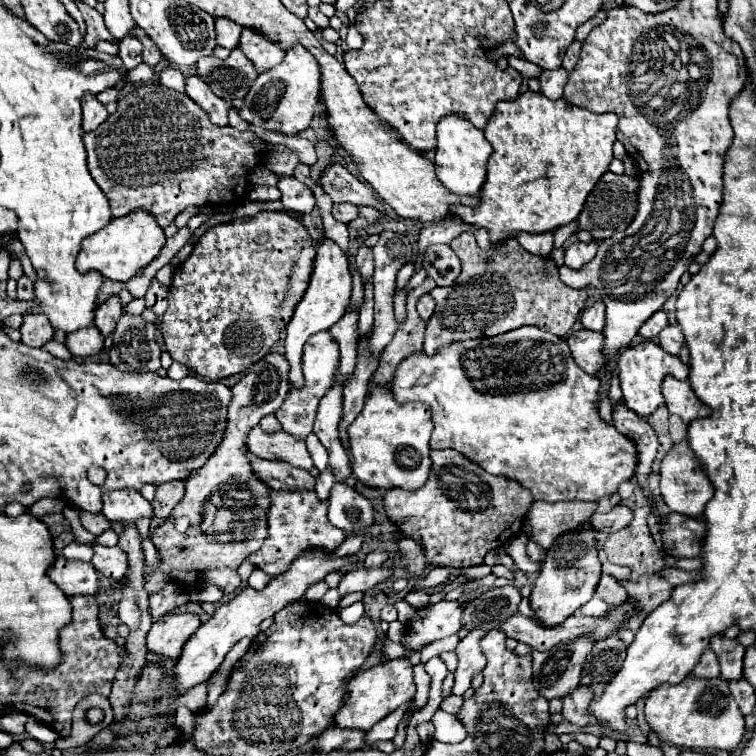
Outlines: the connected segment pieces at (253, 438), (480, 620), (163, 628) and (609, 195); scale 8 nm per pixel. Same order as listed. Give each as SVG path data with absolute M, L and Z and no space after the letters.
M256 425L246 439L246 447L260 459L280 459L284 463L290 463L292 467L300 467L306 471L314 467L304 441L290 439L290 435L284 435L284 431L268 435Z
M514 585L494 587L462 607L462 627L468 631L498 629L500 623L516 613L520 599L520 591Z
M172 611L152 623L148 631L148 649L170 659L178 659L184 643L200 627L198 613L180 613Z
M606 171L600 181L590 191L580 215L578 215L578 231L590 231L594 239L606 239L614 235L614 231L624 231L634 219L638 207L638 175L616 175Z

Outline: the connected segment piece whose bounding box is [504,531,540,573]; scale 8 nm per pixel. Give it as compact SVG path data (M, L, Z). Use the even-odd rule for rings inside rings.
M521 531L514 539L510 539L510 541L504 545L504 549L512 555L514 563L516 563L522 571L526 571L526 573L538 573L540 563L532 563L532 561L528 561L528 557L526 557L528 541L527 533Z

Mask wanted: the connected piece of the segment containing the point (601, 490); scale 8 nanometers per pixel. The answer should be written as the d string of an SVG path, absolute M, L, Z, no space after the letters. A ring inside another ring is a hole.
M518 327L514 331L490 337L490 339L470 339L470 341L462 341L462 343L454 343L454 345L446 345L440 347L434 355L410 355L410 359L404 359L394 373L394 381L392 381L392 391L394 397L400 399L400 403L406 401L422 401L426 405L430 405L430 413L432 413L432 437L430 437L430 447L432 449L454 449L458 453L462 453L464 457L468 457L470 461L478 463L480 467L484 467L488 473L492 475L504 475L510 479L516 479L518 483L522 483L526 489L530 489L532 497L538 501L598 501L606 495L616 493L618 485L622 481L628 481L634 477L634 467L638 463L638 453L634 447L634 441L618 431L614 431L612 423L606 423L604 419L600 419L598 415L598 407L596 407L596 399L598 399L598 389L600 389L600 379L596 375L588 375L586 371L582 371L578 367L578 363L574 361L568 343L562 337L556 337L552 333L546 333L538 327Z

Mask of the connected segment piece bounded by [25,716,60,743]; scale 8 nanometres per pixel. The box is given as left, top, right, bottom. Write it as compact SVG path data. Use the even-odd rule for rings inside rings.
M29 716L25 729L31 738L42 743L55 742L60 737L50 725L46 725L32 716Z

